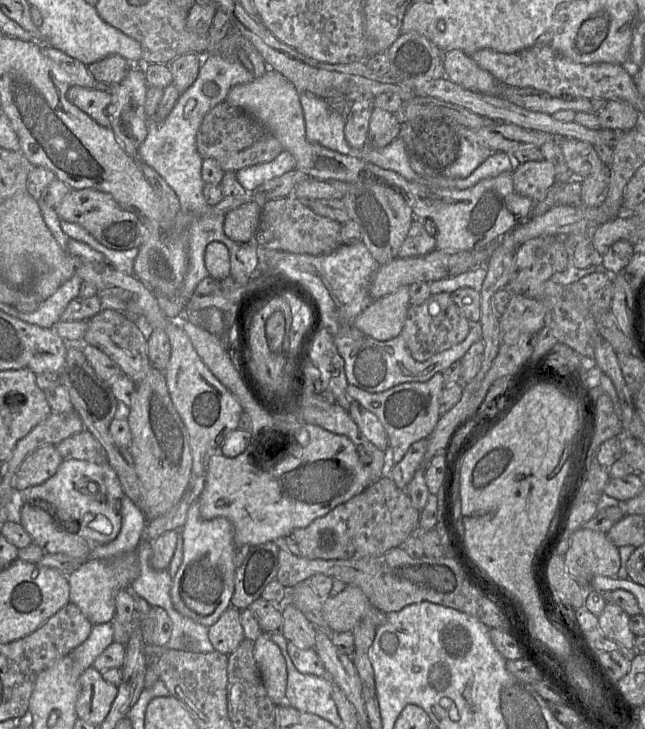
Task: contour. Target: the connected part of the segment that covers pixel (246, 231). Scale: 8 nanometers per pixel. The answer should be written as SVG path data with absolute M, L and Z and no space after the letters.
M255 201L244 204L224 216L223 229L227 237L238 243L254 240L262 215L262 205Z

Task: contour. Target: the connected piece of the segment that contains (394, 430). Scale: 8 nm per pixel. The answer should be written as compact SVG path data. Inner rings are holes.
M442 372L436 373L426 382L402 383L379 393L369 393L351 384L347 386L347 396L376 415L386 431L388 448L384 453L387 456L387 468L400 462L414 442L428 438L432 433L440 419L439 396L443 388Z

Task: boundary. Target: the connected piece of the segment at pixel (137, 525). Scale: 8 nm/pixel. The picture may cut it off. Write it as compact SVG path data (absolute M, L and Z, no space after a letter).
M126 495L122 498L121 519L121 530L117 537L109 543L93 545L91 555L102 555L109 560L137 550L147 519L141 508Z

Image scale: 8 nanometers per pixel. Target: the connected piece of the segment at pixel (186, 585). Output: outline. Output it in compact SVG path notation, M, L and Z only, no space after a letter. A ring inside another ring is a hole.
M198 499L190 504L185 524L179 533L183 539L183 556L171 585L172 603L179 613L209 628L231 606L236 572L233 525L225 517L203 519Z

